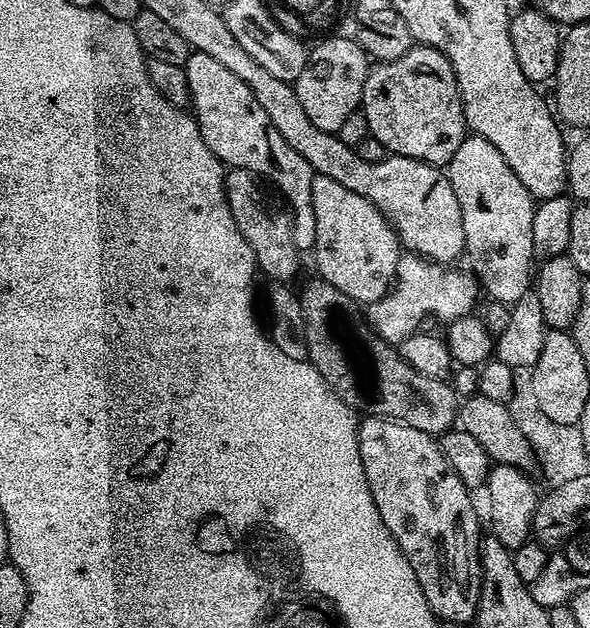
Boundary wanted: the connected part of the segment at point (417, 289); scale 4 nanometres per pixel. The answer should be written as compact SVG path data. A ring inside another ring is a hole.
M413 254L399 255L392 287L368 308L368 323L375 334L388 344L401 346L425 325L422 324L425 320L449 322L471 315L475 311L474 299L480 296L475 277L469 271L461 272L454 267L458 266L447 266Z

